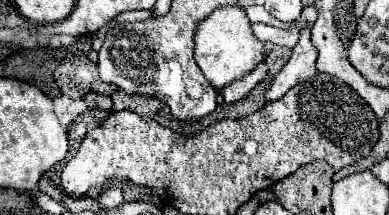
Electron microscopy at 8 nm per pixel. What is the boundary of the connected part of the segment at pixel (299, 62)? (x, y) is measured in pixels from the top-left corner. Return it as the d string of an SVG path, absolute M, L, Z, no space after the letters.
M309 30L301 32L297 46L293 48L293 54L289 58L289 62L283 66L283 70L277 74L277 78L271 82L271 86L265 90L265 102L275 102L281 96L285 96L285 92L289 88L293 88L295 84L305 82L307 78L317 74L315 68L315 58L317 58L317 50L311 42L311 34Z

